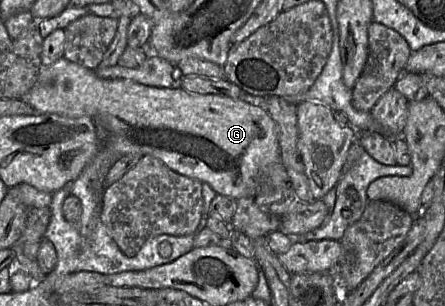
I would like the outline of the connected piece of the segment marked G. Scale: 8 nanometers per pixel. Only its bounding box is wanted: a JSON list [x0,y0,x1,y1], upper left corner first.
[23,58,282,200]

